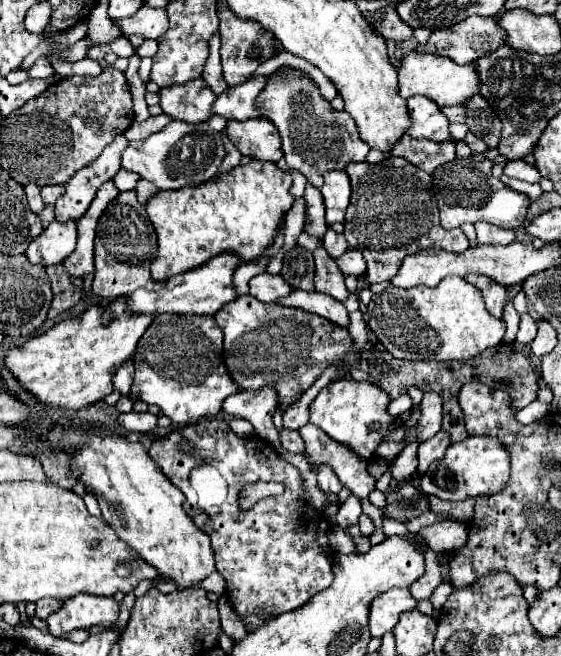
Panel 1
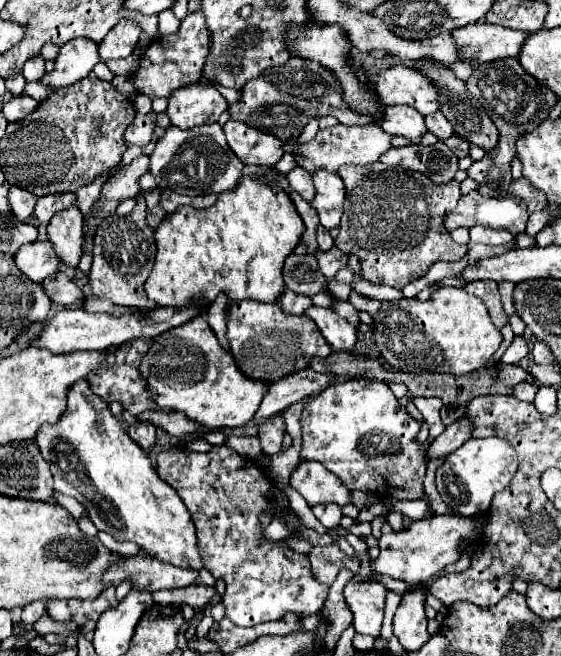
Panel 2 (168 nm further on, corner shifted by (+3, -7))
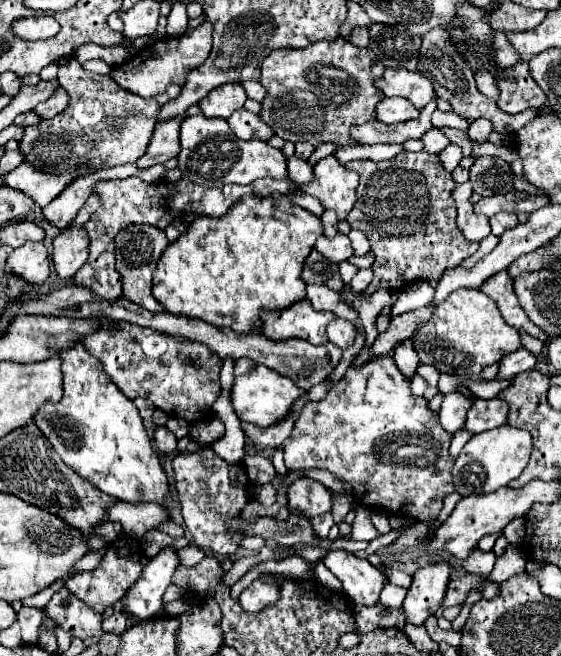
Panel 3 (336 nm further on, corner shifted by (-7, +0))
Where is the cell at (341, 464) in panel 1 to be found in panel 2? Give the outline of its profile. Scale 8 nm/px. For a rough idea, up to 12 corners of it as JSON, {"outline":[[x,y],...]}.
{"outline":[[318,461],[290,477],[310,507],[350,503],[350,491]]}

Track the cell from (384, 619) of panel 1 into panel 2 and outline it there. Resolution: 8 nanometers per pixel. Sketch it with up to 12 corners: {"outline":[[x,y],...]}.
{"outline":[[352,579],[344,599],[356,633],[378,637],[386,587]]}

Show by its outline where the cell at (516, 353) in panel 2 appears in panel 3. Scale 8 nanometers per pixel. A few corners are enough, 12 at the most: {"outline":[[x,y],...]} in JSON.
{"outline":[[526,348],[506,354],[500,360],[500,378],[534,368],[536,356]]}

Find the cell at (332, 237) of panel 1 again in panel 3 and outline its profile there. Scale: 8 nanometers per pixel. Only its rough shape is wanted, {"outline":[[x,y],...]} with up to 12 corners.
{"outline":[[332,210],[322,216],[324,236],[334,238],[338,234],[338,220]]}

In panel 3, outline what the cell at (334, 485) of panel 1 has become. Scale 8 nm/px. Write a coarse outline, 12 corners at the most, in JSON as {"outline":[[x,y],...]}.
{"outline":[[330,512],[312,518],[316,534],[328,538],[334,520]]}

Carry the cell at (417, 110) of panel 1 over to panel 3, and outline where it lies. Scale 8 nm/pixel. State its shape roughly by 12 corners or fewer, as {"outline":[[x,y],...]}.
{"outline":[[384,98],[378,120],[398,124],[420,110],[406,98]]}

